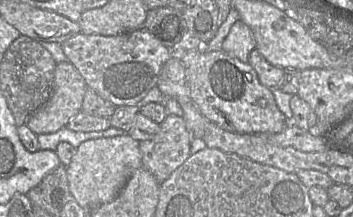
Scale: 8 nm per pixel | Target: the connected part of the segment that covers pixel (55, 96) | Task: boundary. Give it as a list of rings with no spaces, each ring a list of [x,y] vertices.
[[[70,61],[56,65],[54,87],[48,101],[35,111],[27,120],[26,126],[36,135],[51,134],[66,128],[69,121],[81,110],[87,84]]]

